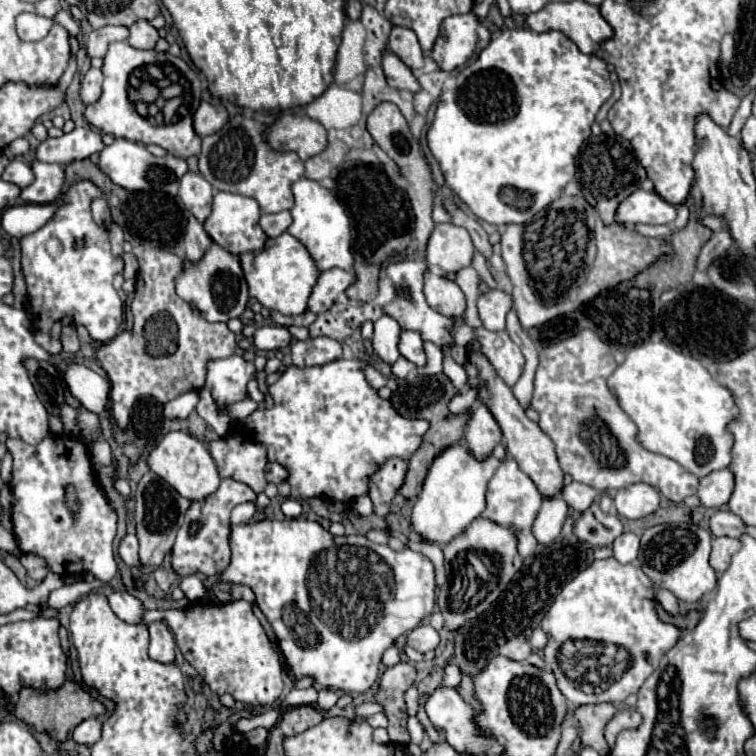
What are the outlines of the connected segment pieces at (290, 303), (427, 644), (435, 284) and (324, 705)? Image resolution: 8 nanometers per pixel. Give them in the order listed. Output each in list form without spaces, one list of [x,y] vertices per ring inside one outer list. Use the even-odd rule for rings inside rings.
[[[282,233],[274,241],[268,241],[268,245],[264,245],[260,251],[254,251],[252,269],[248,269],[246,255],[240,255],[240,261],[250,297],[258,299],[266,309],[274,309],[282,315],[300,315],[306,311],[308,297],[320,273],[314,265],[314,259],[310,257],[310,253],[306,253],[306,247],[296,237],[292,237],[290,233]]]
[[[418,625],[416,629],[412,629],[408,633],[408,645],[420,653],[426,653],[426,651],[434,651],[436,645],[438,645],[440,637],[436,633],[434,627],[430,625]]]
[[[428,269],[424,277],[426,277],[424,295],[428,305],[446,317],[464,317],[466,299],[462,289],[452,279],[440,275],[434,269]]]
[[[320,689],[320,693],[318,693],[320,697],[318,697],[318,701],[316,701],[316,705],[320,707],[320,709],[330,709],[330,707],[334,707],[336,705],[336,701],[338,701],[338,693],[336,691],[332,691],[332,689]]]

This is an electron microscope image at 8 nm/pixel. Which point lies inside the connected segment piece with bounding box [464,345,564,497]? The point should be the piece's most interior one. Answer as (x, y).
(534, 452)

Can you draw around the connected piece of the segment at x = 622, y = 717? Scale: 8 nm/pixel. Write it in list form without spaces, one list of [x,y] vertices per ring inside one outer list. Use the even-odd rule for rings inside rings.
[[[624,709],[624,711],[618,711],[616,717],[606,725],[606,741],[610,745],[610,749],[614,747],[616,743],[616,735],[624,729],[638,729],[642,723],[642,715],[634,709]]]

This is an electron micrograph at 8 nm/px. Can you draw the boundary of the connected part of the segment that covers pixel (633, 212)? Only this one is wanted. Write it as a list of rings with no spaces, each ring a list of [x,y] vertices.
[[[638,189],[618,205],[616,219],[626,225],[672,223],[676,219],[676,207],[672,203],[664,201],[654,191]]]

